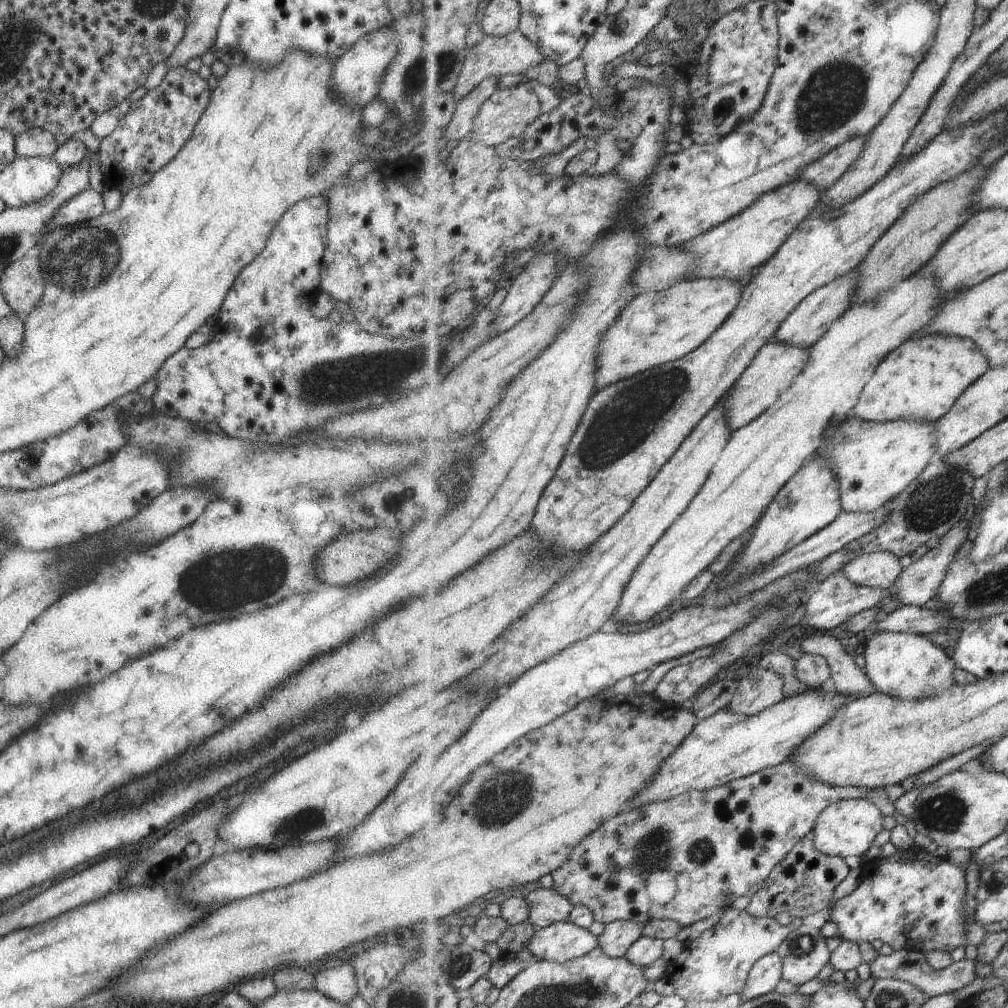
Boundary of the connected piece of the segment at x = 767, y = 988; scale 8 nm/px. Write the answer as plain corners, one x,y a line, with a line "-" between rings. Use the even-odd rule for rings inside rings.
769,953
760,958
749,973
744,991
740,994
743,1002
753,1000
775,992
782,981
784,961
779,953

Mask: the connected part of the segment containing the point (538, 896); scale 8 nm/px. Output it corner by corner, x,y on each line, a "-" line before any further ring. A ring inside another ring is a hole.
553,887
536,888
526,896
525,900
530,906
528,922
537,929
569,921
571,911
574,909
572,902

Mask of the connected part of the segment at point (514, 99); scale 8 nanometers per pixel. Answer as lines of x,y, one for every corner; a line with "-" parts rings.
528,83
498,90
483,106
475,119
475,128
470,138
480,143
496,147
512,138
519,138
540,116
541,102

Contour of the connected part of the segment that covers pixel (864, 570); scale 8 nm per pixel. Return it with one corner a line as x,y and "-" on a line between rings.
881,550
860,554
843,569
853,584
874,589
890,589
904,571
894,552

